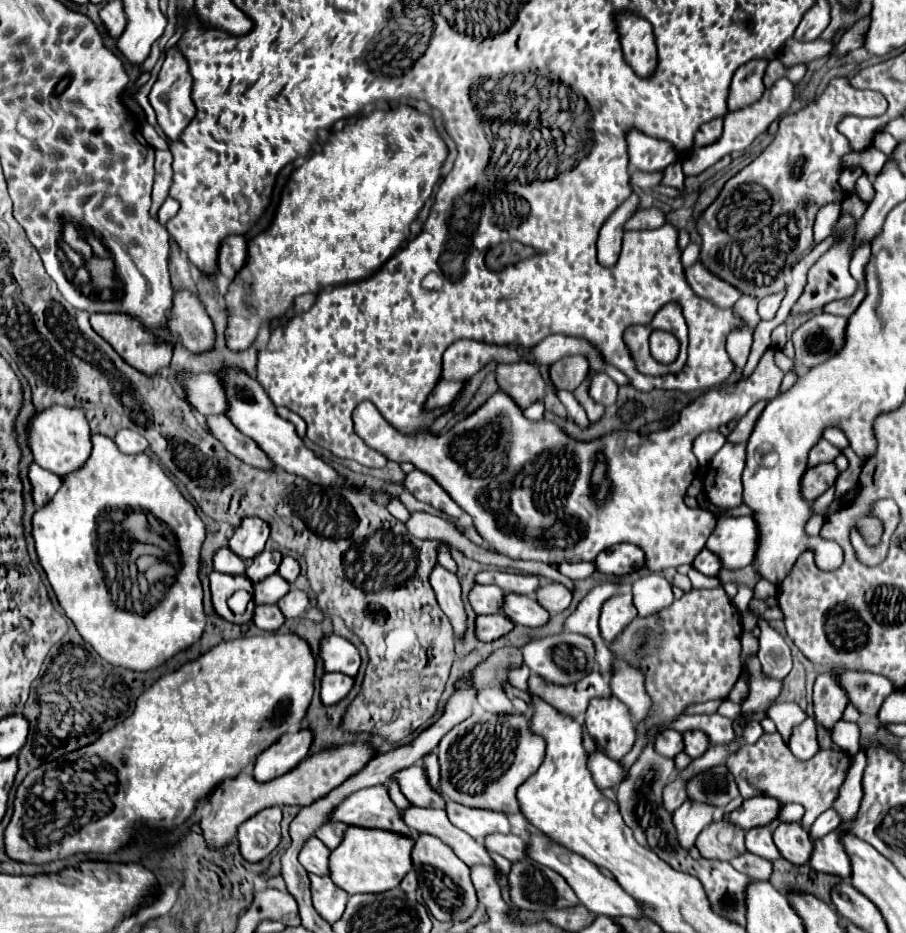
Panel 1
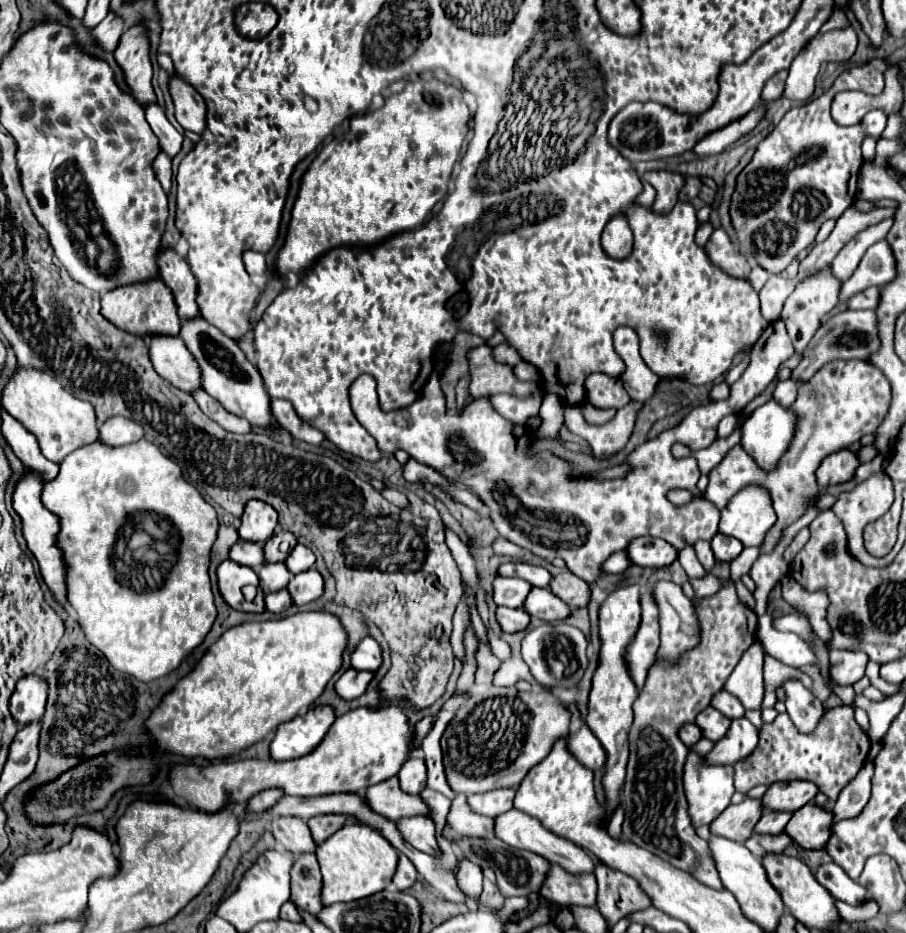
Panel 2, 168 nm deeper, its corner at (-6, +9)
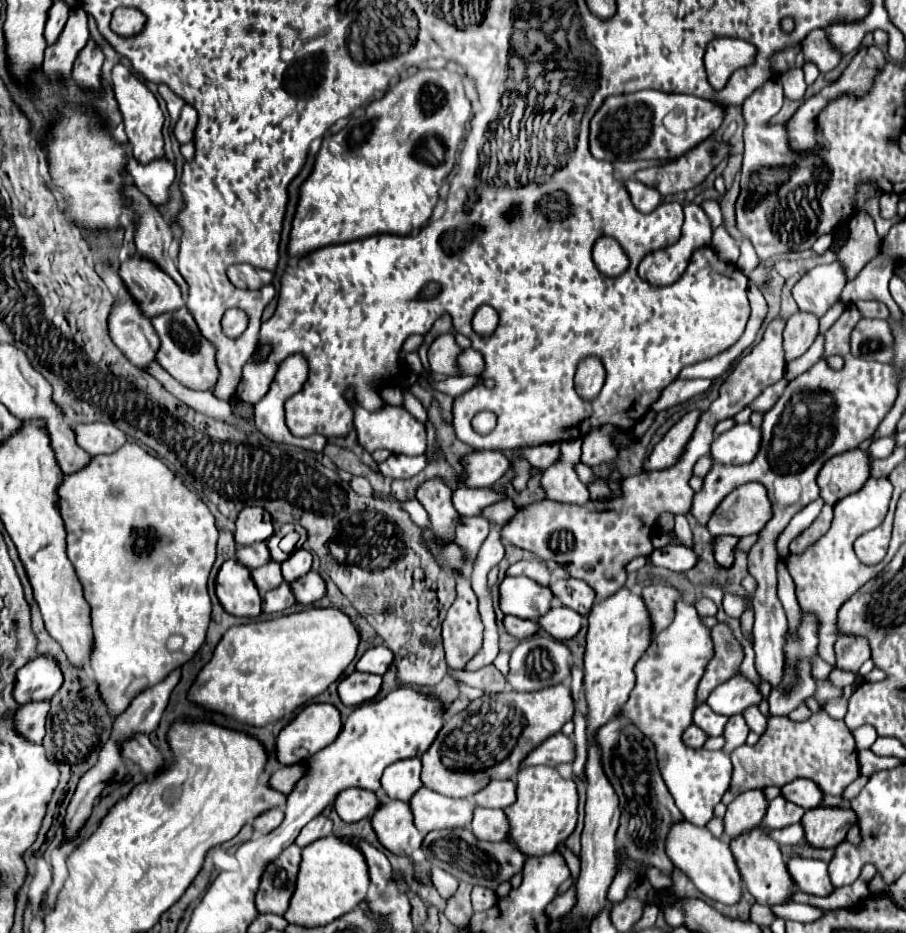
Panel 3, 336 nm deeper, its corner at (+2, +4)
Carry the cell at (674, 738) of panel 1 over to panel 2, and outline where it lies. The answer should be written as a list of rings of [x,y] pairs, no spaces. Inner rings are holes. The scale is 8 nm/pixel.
[[[694,723],[684,725],[684,727],[680,729],[680,739],[684,741],[686,747],[692,747],[694,743],[698,743],[698,741],[702,739],[702,729],[700,729],[698,725],[694,725]]]

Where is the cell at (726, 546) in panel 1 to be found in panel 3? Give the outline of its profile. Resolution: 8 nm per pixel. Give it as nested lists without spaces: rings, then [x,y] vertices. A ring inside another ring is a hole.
[[[758,482],[738,486],[730,492],[708,520],[712,536],[730,534],[736,538],[758,534],[772,518],[772,506],[766,488]]]

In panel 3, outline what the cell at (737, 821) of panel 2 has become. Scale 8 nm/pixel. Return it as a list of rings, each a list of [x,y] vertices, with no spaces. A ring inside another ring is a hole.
[[[750,790],[746,794],[740,794],[734,802],[728,804],[724,816],[724,834],[732,840],[758,828],[762,816],[766,814],[766,806],[768,800],[764,798],[762,790]]]

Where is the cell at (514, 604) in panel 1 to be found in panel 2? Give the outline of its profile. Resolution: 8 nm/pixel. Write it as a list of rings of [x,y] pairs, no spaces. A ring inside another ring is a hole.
[[[538,587],[530,591],[524,609],[530,613],[530,617],[538,617],[542,621],[564,621],[572,613],[572,609],[562,599],[558,599],[550,589]]]

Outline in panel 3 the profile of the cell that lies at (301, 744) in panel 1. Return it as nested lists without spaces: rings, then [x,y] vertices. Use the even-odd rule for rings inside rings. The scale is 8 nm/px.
[[[310,704],[310,706],[306,706],[278,734],[278,738],[276,738],[278,762],[284,764],[284,766],[290,766],[290,764],[298,764],[298,762],[310,758],[312,754],[316,754],[322,748],[326,748],[328,744],[332,744],[336,740],[340,728],[342,728],[340,712],[332,704]]]

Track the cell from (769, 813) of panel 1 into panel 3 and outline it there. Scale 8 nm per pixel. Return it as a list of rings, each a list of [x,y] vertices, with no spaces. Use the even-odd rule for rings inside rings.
[[[796,778],[794,782],[782,786],[782,798],[804,810],[816,808],[822,802],[822,796],[824,794],[818,790],[818,786],[806,778]]]

